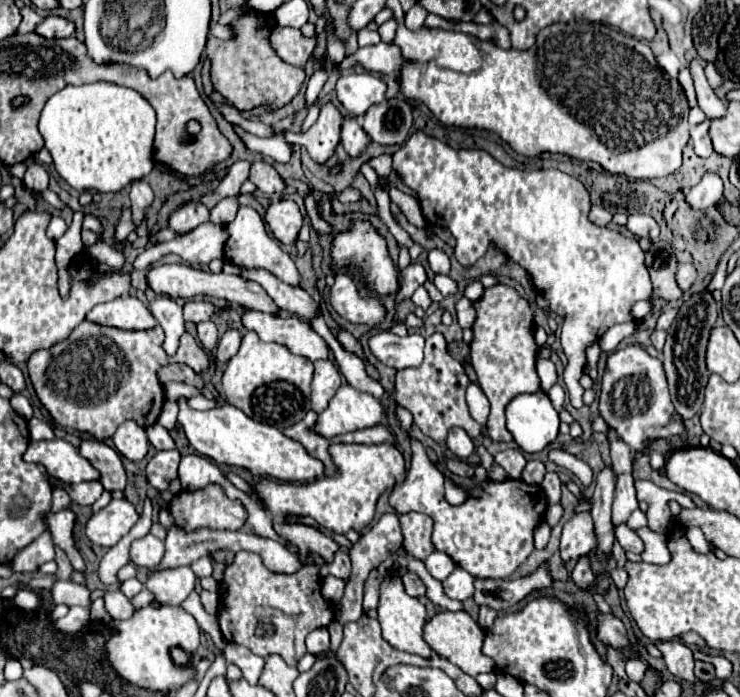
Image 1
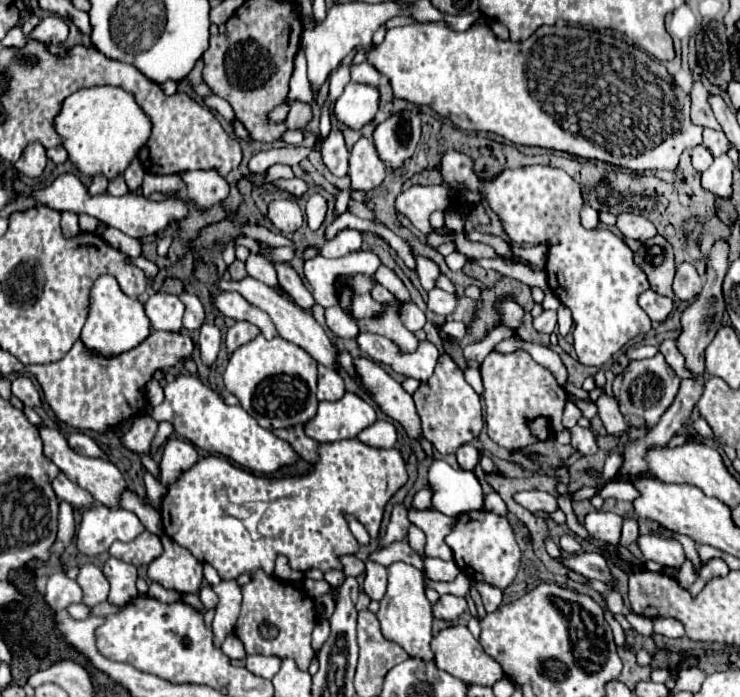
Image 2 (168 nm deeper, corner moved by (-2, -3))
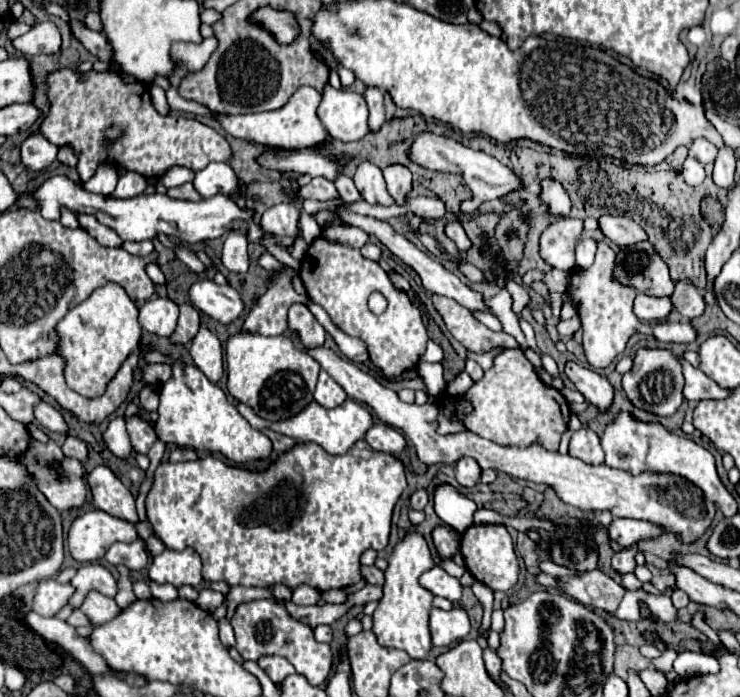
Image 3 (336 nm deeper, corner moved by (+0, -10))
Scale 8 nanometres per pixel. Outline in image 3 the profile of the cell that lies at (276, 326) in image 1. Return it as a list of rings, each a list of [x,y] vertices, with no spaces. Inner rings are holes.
[[[201,280],[189,290],[191,302],[197,310],[205,312],[221,324],[231,324],[243,314],[243,300],[235,288],[217,286],[213,280]]]

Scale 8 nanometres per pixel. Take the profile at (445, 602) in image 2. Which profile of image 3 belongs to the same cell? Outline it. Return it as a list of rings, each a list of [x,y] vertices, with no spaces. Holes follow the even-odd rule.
[[[457,604],[451,610],[433,608],[431,618],[429,618],[429,626],[431,626],[433,646],[455,644],[461,638],[465,638],[471,630],[471,622],[467,618],[467,612],[463,608],[459,608]]]

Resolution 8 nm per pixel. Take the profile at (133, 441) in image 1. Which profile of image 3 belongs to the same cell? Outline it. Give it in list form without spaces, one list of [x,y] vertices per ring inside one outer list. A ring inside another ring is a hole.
[[[137,416],[127,418],[127,432],[131,438],[131,446],[137,454],[147,454],[149,448],[153,446],[153,442],[157,440],[153,426],[147,420],[137,418]]]

